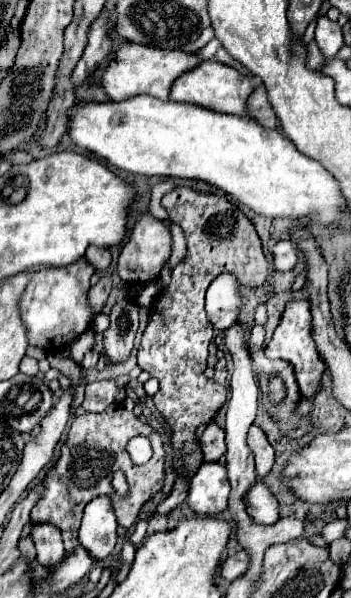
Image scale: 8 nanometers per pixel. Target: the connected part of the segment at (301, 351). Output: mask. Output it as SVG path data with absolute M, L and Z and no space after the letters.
M293 299L285 305L281 321L265 347L265 355L271 359L289 361L295 369L295 377L299 383L299 391L303 397L311 399L321 391L321 377L325 371L325 361L313 343L313 325L311 325L311 303L309 299Z

